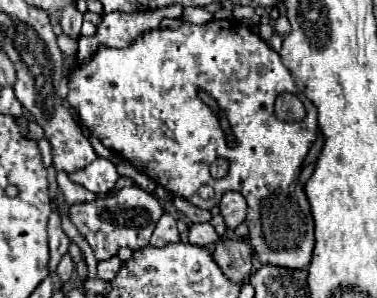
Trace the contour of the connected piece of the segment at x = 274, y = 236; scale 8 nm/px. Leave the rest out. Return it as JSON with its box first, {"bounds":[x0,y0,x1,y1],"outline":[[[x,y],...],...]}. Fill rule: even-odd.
{"bounds":[66,18,317,270],"outline":[[[227,18],[211,20],[203,26],[185,22],[177,30],[151,30],[123,50],[101,46],[89,62],[77,66],[71,72],[68,87],[66,99],[73,108],[77,108],[81,122],[93,132],[93,136],[97,136],[101,144],[109,150],[119,152],[119,156],[133,164],[137,170],[145,172],[155,182],[161,182],[163,188],[171,194],[177,194],[203,210],[211,210],[211,206],[219,204],[225,192],[243,192],[249,206],[245,218],[245,224],[249,228],[249,244],[261,264],[291,270],[301,270],[309,266],[315,246],[315,224],[309,200],[305,200],[305,192],[303,188],[299,188],[299,174],[303,160],[315,142],[317,108],[307,96],[299,94],[293,76],[283,66],[279,54],[253,30],[241,24],[239,38],[239,22]],[[197,90],[205,90],[217,102],[217,110],[229,118],[229,124],[237,136],[235,148],[229,148],[225,142],[225,132],[219,124],[219,112],[213,112],[203,100],[199,100]],[[283,92],[299,96],[299,100],[307,108],[305,120],[281,122],[275,118],[273,104]],[[219,157],[229,160],[229,172],[225,178],[213,180],[209,165]],[[203,184],[213,186],[213,198],[203,200],[197,194],[199,186]]]}

